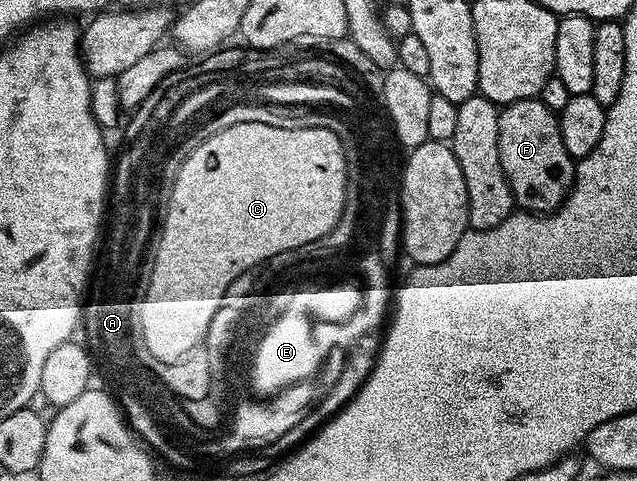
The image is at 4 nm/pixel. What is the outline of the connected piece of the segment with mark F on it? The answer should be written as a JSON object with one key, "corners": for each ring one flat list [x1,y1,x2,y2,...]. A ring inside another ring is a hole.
{"corners":[[529,97,499,112,500,163,510,184,515,206,527,213,552,213,562,206,574,186,575,158,564,151,558,115,540,99]]}

